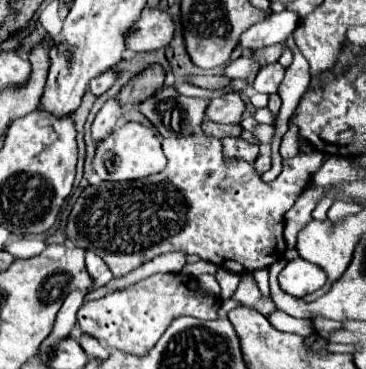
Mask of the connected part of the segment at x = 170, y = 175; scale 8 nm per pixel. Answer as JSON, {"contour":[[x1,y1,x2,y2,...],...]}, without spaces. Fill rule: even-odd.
{"contour":[[188,136,188,138,164,138,162,140,162,148,164,148,164,154,168,158,168,164,166,164,166,170,160,172,160,174,154,174,154,176,148,176,148,178,142,178,142,180,132,180,132,182,100,182,96,186,88,186,80,198,76,200,72,212,70,212,70,218,68,218,68,238,80,242,82,248,88,248,88,250,94,250,112,270,112,276,114,278,122,278,126,276,128,272,136,270,140,264,144,264,146,260,152,260,154,256,158,254,166,254,166,252,174,252,174,250,182,250,186,254,196,254,200,256,202,260,208,260,208,262,214,262,216,266,220,268,226,268,230,272,236,272,236,274,246,274,246,272,254,272,258,268,268,268,272,266,276,260,280,260,284,256,284,248,286,248,286,242,284,242,284,214,294,206,294,202,300,198,300,194,310,186,310,180,314,176,314,172,324,164,324,154,322,152,310,152,310,154,298,154,290,160,282,160,282,172,276,180,272,182,262,182,260,174,254,170,252,164,246,164,244,160,234,160,232,164,226,164,224,162,224,154,222,154,222,144,210,136]]}

